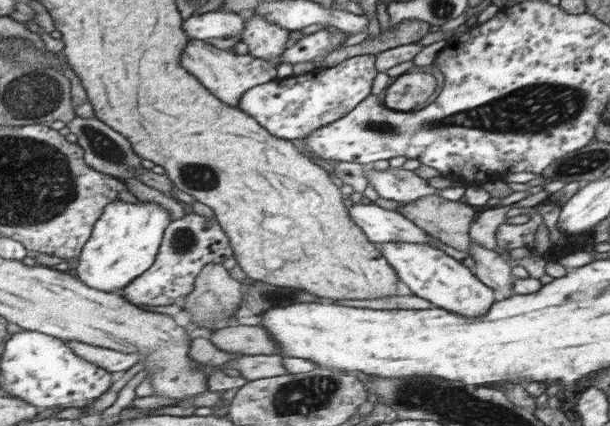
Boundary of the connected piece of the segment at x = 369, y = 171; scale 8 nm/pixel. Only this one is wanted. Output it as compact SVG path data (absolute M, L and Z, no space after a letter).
M371 166L365 168L365 178L371 187L377 191L379 198L396 201L397 209L403 209L405 205L411 205L417 199L426 195L438 195L447 201L460 202L466 193L466 187L450 187L443 190L430 187L428 181L418 177L414 171L393 168L385 171L377 171Z

